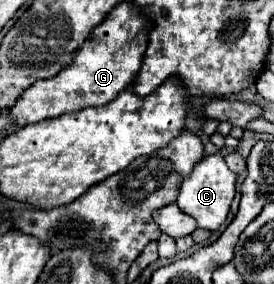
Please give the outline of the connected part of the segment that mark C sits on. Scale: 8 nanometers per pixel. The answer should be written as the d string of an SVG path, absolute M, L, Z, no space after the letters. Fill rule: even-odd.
M219 152L213 156L205 156L195 166L195 172L191 172L191 176L187 176L187 180L183 180L181 194L177 198L177 206L183 212L187 212L189 216L193 216L197 226L207 228L207 230L217 230L229 214L229 206L235 196L235 180L237 180L235 172L231 172L227 168L227 164Z

